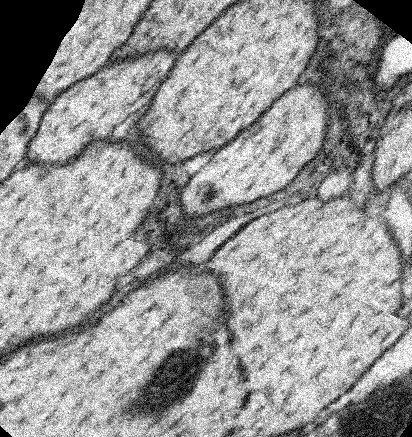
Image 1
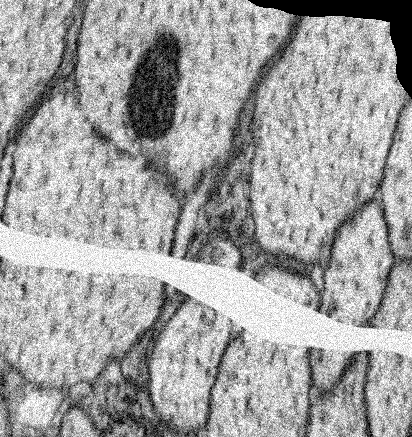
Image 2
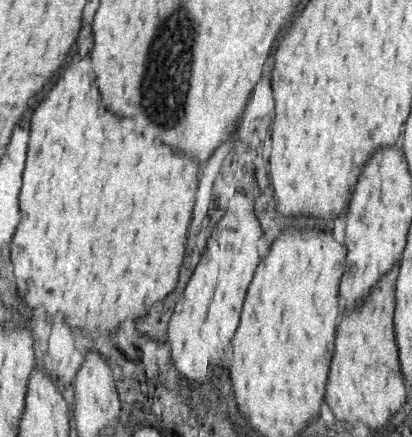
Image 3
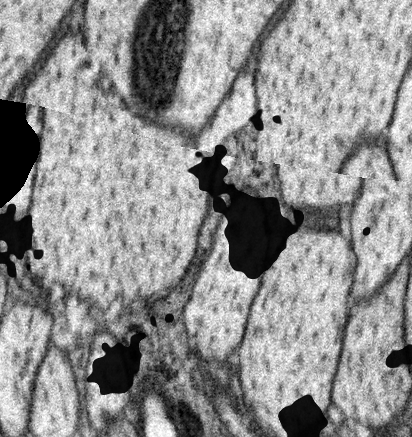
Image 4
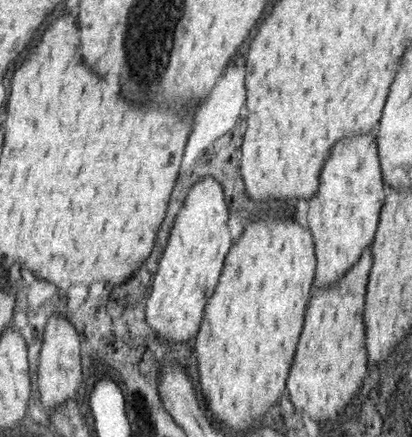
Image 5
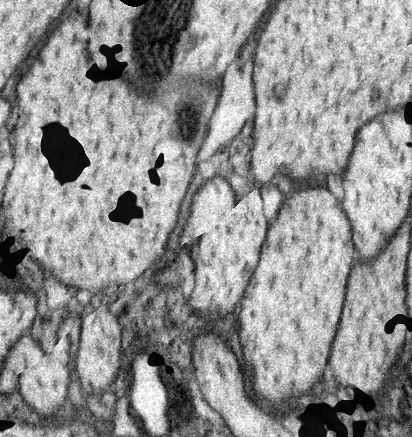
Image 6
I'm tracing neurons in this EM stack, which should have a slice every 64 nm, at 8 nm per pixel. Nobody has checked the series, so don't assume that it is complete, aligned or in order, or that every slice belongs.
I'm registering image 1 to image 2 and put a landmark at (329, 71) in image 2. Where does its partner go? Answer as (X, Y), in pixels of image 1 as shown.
(11, 302)

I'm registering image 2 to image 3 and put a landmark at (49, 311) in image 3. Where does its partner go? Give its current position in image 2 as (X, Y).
(26, 361)

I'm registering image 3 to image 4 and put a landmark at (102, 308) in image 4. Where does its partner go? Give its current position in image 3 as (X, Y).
(87, 317)

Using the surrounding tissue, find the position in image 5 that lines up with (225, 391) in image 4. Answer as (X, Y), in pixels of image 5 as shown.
(181, 389)

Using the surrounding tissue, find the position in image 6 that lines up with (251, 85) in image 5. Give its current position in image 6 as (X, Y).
(260, 92)

